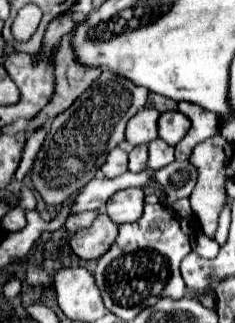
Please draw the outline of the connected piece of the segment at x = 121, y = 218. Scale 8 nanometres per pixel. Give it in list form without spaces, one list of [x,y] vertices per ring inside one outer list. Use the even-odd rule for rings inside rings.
[[[130,187],[124,191],[114,193],[108,203],[106,203],[106,215],[116,221],[118,225],[122,223],[134,223],[140,219],[144,207],[144,193],[140,187]]]

